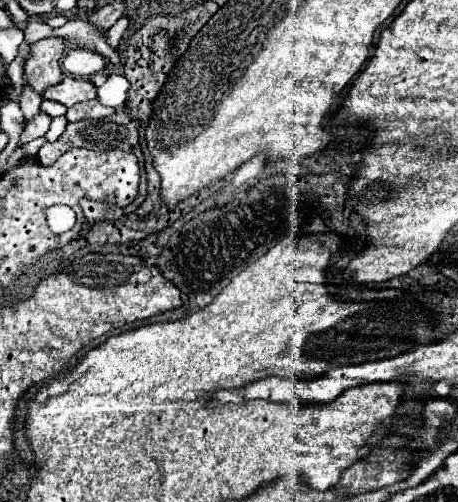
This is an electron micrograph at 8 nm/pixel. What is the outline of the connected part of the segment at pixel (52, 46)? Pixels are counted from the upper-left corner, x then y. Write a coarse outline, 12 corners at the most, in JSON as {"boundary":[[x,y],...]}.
{"boundary":[[64,38],[30,44],[26,84],[42,94],[62,80]]}

